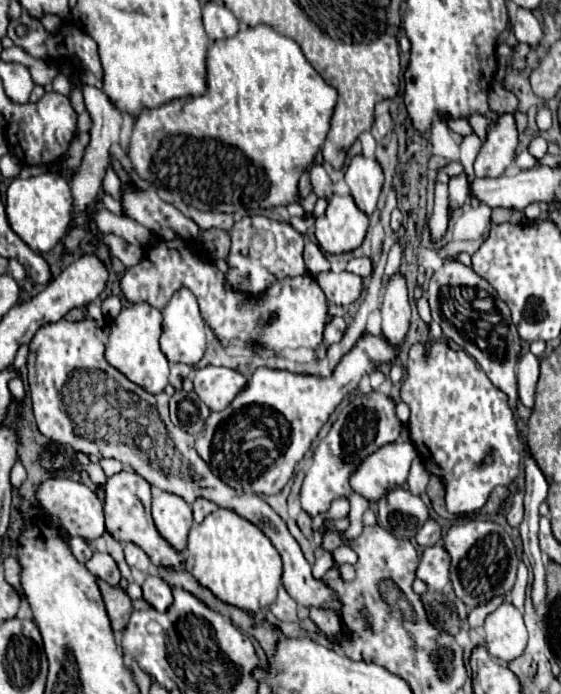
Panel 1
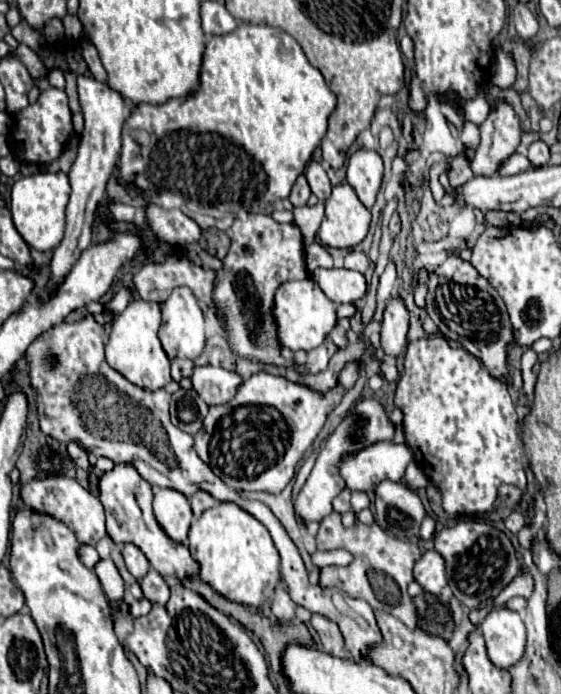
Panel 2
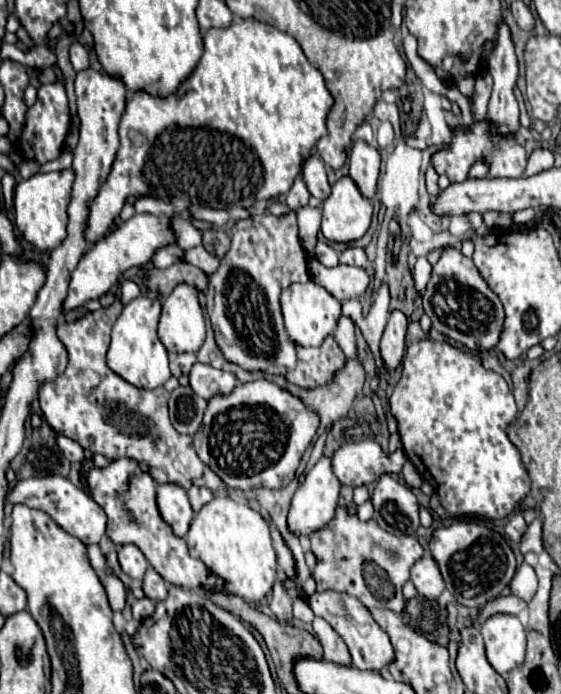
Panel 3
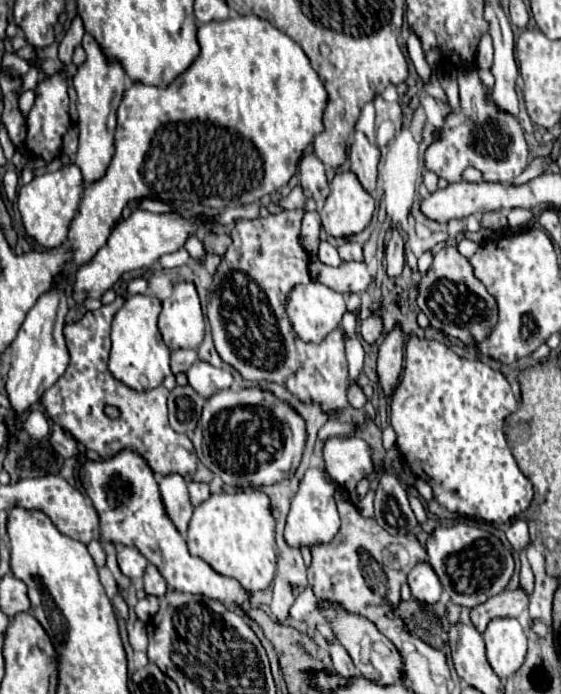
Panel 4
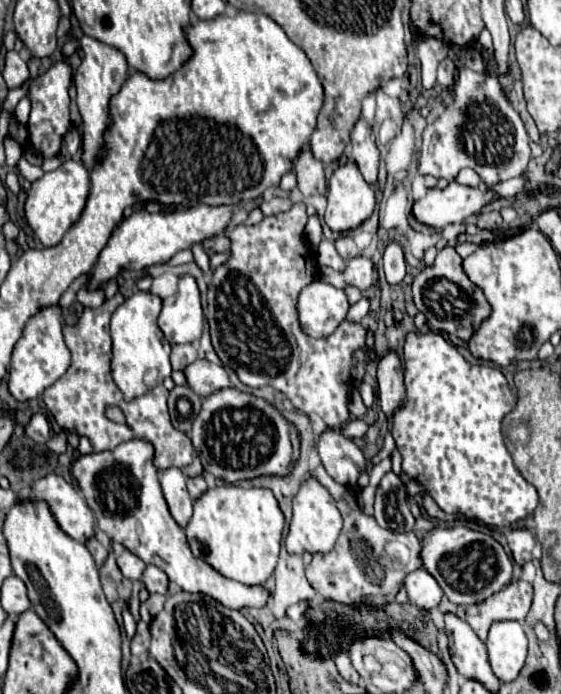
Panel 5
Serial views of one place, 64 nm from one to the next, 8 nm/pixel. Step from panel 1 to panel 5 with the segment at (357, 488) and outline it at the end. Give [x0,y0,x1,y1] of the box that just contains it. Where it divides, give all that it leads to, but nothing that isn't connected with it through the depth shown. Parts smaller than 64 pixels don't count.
[316,430,366,488]

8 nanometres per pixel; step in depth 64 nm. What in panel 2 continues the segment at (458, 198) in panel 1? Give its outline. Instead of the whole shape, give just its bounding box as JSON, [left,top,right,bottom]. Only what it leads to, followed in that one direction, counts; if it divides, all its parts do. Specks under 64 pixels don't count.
[448,156,474,188]

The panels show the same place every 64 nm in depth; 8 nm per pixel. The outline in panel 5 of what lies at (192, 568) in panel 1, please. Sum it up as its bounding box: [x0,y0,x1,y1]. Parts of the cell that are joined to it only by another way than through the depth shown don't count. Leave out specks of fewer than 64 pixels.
[184,484,284,586]

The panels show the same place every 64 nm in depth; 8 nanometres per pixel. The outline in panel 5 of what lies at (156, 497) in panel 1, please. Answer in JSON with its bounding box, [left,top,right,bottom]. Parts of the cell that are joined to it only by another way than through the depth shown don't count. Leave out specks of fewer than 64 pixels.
[160,468,192,528]

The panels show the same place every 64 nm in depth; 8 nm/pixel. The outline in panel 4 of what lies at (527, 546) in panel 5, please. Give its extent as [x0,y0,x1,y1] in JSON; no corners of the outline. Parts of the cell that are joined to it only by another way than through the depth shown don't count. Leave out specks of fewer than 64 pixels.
[506,518,530,550]

